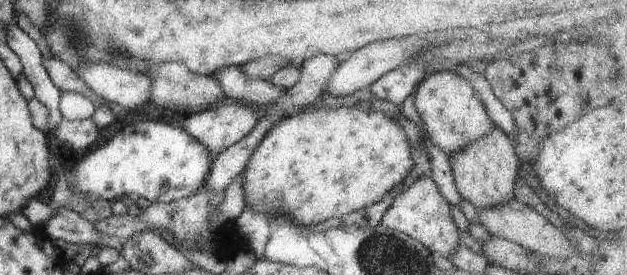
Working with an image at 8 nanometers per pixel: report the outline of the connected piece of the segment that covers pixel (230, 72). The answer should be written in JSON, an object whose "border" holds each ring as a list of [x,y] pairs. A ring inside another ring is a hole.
{"border":[[[224,66],[213,74],[222,88],[225,98],[231,102],[245,105],[271,106],[285,92],[285,89],[272,85],[269,81],[250,79],[241,71],[240,66]]]}

